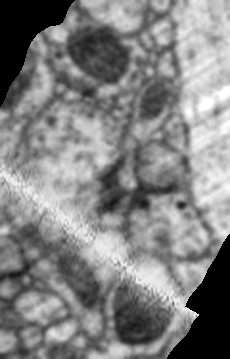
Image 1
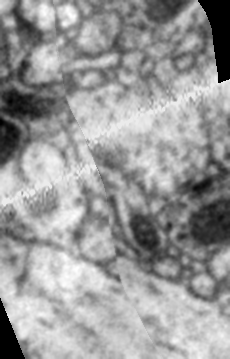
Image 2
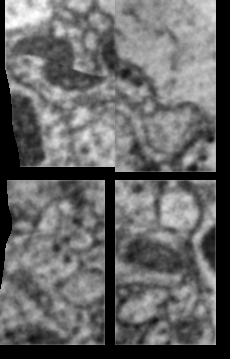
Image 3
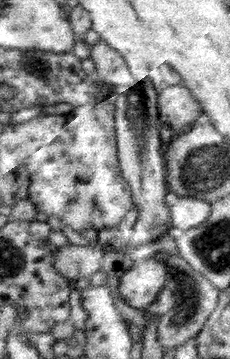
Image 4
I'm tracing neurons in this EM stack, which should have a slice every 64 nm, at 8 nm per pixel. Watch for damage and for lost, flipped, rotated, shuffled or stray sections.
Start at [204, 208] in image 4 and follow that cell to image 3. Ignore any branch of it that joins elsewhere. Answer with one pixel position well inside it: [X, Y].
[181, 211]

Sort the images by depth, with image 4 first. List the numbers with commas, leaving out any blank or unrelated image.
4, 2, 1, 3

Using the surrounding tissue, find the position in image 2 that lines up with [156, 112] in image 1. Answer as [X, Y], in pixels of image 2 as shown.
[141, 237]

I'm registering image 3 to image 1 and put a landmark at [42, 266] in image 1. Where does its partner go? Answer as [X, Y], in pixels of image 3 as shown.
[126, 270]

